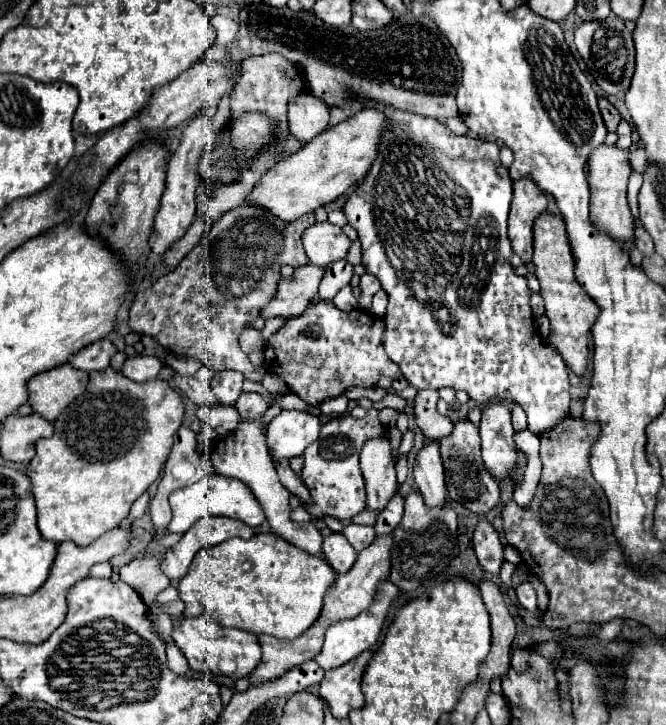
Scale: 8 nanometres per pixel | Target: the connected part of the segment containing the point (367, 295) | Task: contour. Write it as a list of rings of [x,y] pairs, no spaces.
[[[362,274],[360,276],[360,298],[358,298],[358,304],[362,310],[368,310],[370,308],[370,300],[372,296],[380,290],[380,282],[376,280],[376,276],[368,276],[368,274]]]

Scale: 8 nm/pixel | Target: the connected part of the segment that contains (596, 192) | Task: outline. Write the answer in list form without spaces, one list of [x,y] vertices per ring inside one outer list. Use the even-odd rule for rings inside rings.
[[[598,146],[588,156],[588,184],[590,184],[590,218],[596,228],[608,232],[614,240],[624,242],[626,248],[634,246],[634,222],[626,202],[626,184],[632,168],[628,162],[628,150],[616,146]]]

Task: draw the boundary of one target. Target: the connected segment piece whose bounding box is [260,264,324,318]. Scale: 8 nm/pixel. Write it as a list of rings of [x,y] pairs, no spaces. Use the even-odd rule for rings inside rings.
[[[306,264],[306,266],[296,268],[290,280],[280,278],[272,302],[260,308],[260,316],[292,318],[292,316],[302,314],[310,306],[310,302],[318,296],[318,284],[322,276],[324,276],[324,268]]]

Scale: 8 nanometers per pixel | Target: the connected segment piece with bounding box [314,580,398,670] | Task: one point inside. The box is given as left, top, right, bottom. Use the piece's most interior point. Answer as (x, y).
(346, 639)

